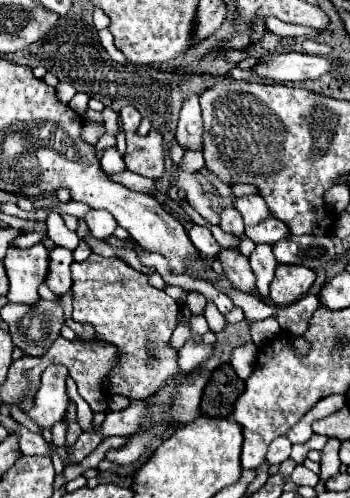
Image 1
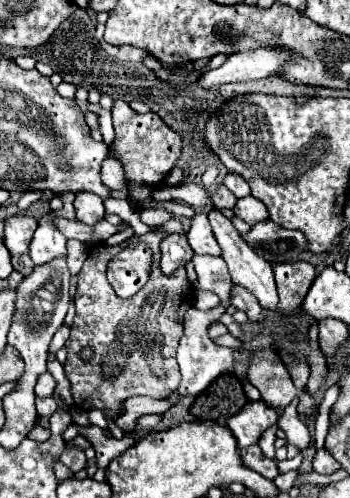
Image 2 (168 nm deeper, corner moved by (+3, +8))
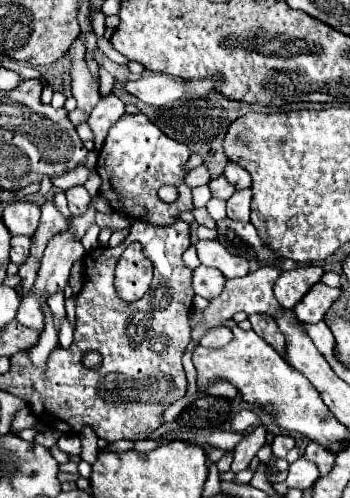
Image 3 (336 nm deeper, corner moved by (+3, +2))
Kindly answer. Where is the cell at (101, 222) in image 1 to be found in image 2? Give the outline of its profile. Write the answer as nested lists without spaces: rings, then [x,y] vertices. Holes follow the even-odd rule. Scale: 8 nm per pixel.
[[[79,192],[79,196],[75,196],[75,200],[73,200],[73,206],[75,206],[75,218],[89,226],[103,220],[103,214],[105,214],[103,200],[99,200],[99,196],[95,196],[95,194]]]

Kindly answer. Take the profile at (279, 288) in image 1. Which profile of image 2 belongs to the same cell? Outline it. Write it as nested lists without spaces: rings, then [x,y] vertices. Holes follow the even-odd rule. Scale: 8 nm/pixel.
[[[283,262],[277,264],[273,272],[279,292],[279,308],[283,312],[299,308],[315,280],[315,266],[309,262]]]

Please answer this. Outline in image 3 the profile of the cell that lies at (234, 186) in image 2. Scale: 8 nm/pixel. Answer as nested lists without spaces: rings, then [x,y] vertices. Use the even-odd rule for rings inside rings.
[[[235,162],[227,164],[225,178],[235,186],[235,190],[245,190],[245,188],[251,186],[251,176],[247,174],[247,170],[243,170],[241,166],[237,166]]]

